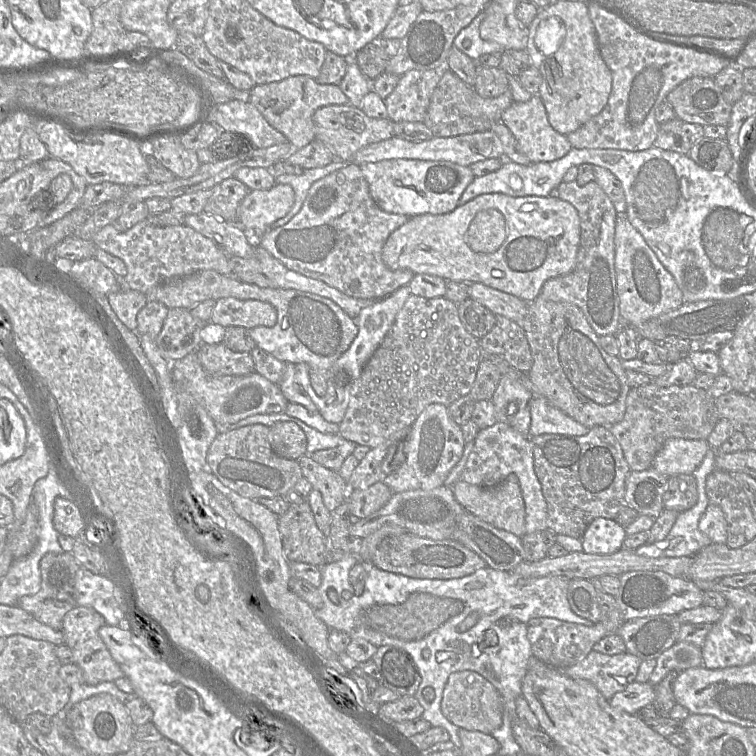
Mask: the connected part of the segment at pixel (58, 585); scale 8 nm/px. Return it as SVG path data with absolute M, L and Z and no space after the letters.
M63 552L60 554L47 553L40 561L40 590L34 595L21 597L17 606L31 614L39 622L54 630L62 631L64 616L77 606L74 581L80 567L81 566L70 552Z

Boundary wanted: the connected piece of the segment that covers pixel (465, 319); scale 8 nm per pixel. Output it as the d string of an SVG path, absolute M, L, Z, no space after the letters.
M472 299L457 304L459 318L465 329L480 340L496 324L499 318L487 307Z

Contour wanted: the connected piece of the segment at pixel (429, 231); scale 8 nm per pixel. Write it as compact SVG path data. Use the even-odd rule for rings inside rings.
M487 193L469 200L464 205L458 205L449 213L410 217L405 224L390 234L382 250L382 259L391 270L407 269L415 275L429 274L446 281L482 283L526 302L532 302L540 294L547 280L568 274L574 269L579 243L580 219L577 210L569 202L556 195L512 197L503 193ZM487 209L497 209L503 214L507 224L507 236L495 252L483 254L471 249L467 232L476 214Z

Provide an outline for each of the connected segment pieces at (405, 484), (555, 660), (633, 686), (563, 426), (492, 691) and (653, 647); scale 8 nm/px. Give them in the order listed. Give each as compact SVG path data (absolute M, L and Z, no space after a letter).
M428 405L411 426L405 446L404 464L384 478L393 493L408 490L432 490L444 485L452 468L462 458L465 440L461 427L450 417L448 406Z
M548 617L534 618L528 622L527 637L533 656L556 668L566 668L582 661L593 650L593 646L605 636L606 629L602 622L584 626Z
M634 681L623 691L613 695L609 703L613 708L636 715L641 708L652 704L654 699L655 686L650 682L640 683Z
M533 396L530 399L529 409L531 414L530 437L542 434L583 436L590 430L589 427L578 423L541 396Z
M471 670L449 675L441 701L442 714L460 729L490 734L502 724L503 701L499 692L484 677Z
M655 615L625 621L618 630L626 652L642 660L658 658L678 639L682 623L678 615Z

